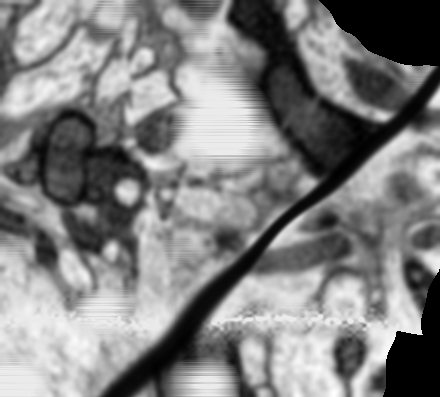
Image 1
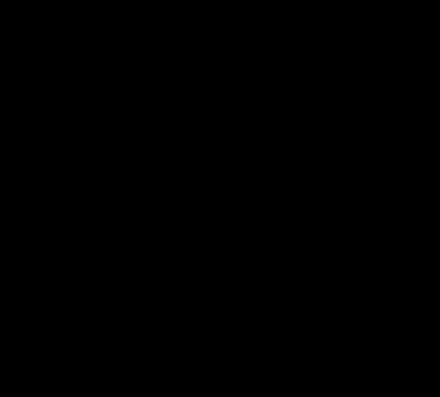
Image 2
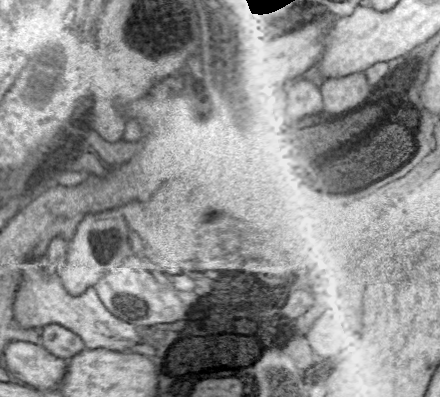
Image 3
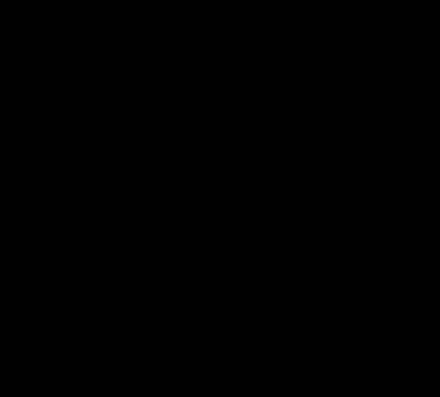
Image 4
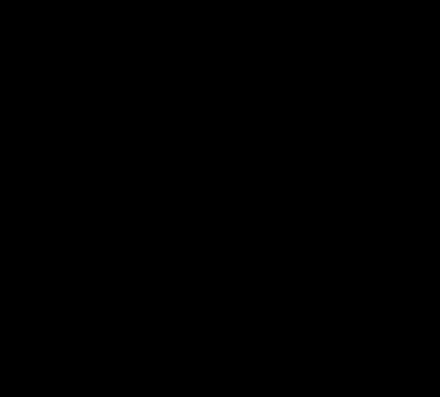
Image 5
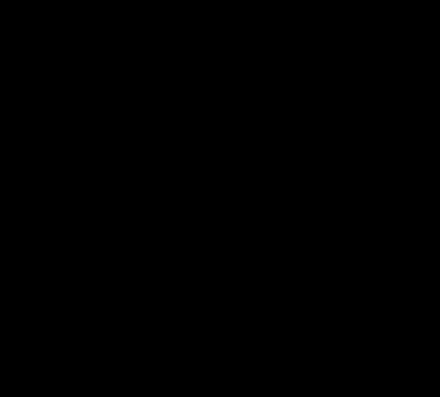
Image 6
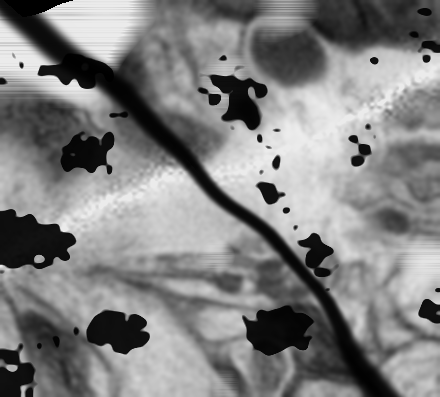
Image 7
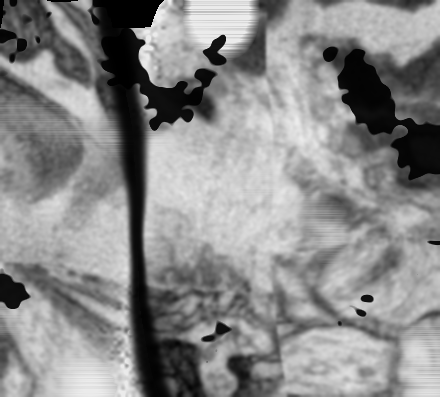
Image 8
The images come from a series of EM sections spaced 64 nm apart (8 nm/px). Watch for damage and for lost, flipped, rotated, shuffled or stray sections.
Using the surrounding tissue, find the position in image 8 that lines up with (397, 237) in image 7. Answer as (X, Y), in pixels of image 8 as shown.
(336, 229)

